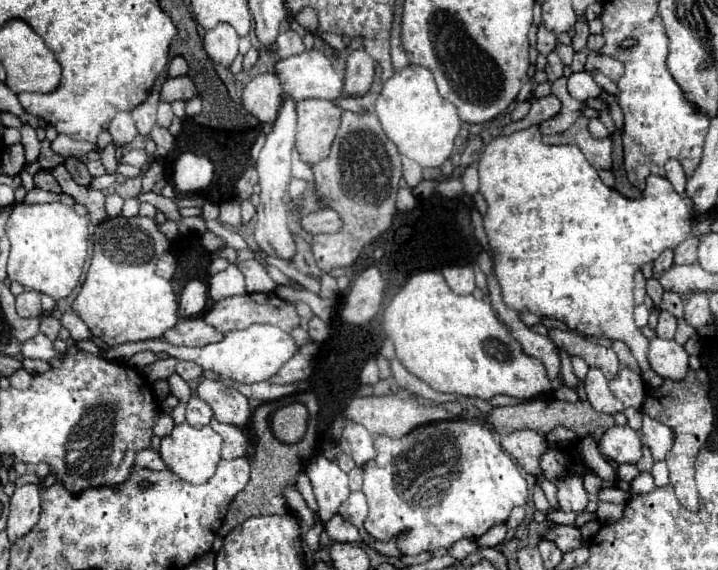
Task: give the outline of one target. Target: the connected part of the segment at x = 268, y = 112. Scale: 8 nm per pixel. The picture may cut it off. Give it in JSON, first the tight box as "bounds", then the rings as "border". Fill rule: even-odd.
{"bounds":[242,73,282,123],"border":[[[266,73],[250,79],[244,87],[242,103],[260,123],[274,123],[282,103],[282,87],[278,77],[274,73]]]}

